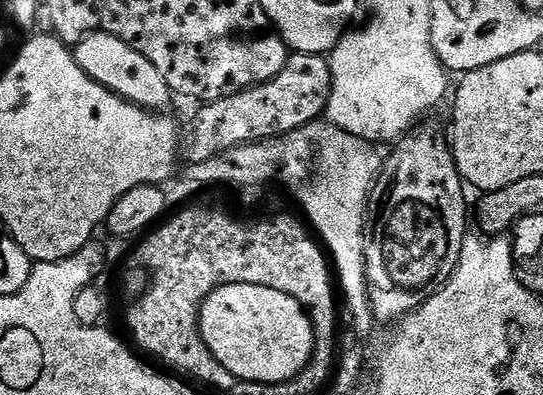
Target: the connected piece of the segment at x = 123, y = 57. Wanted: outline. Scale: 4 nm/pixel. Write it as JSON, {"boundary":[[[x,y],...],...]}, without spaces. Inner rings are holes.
{"boundary":[[[92,32],[90,36],[84,36],[72,49],[73,57],[79,62],[79,66],[95,82],[99,82],[107,90],[115,95],[122,96],[124,100],[130,100],[132,104],[138,104],[140,108],[150,110],[165,110],[172,100],[174,93],[170,92],[163,74],[143,58],[127,42],[115,38],[111,34]]]}

